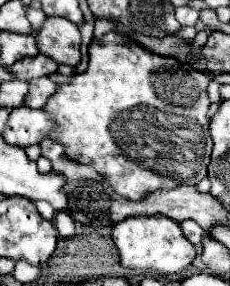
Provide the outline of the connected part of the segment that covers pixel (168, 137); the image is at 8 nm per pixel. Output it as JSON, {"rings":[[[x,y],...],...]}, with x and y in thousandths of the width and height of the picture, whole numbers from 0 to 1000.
{"rings":[[[465,115],[439,136],[404,136],[387,157],[387,234],[370,255],[352,262],[317,262],[309,290],[291,297],[257,297],[248,325],[230,339],[213,339],[196,388],[248,423],[248,451],[213,472],[230,493],[265,493],[283,514],[291,549],[309,549],[317,563],[396,577],[422,605],[457,612],[465,633],[483,640],[483,654],[543,696],[570,703],[604,703],[639,668],[674,668],[674,661],[752,661],[770,647],[857,647],[891,612],[900,612],[900,577],[909,577],[909,549],[917,549],[917,521],[926,521],[926,493],[909,472],[909,339],[900,339],[900,297],[909,297],[909,269],[891,255],[857,255],[848,241],[822,241],[804,227],[778,227],[752,206],[709,206],[683,199],[657,178],[630,178],[613,157],[596,157],[587,143],[570,143],[552,122],[526,115]]]}

